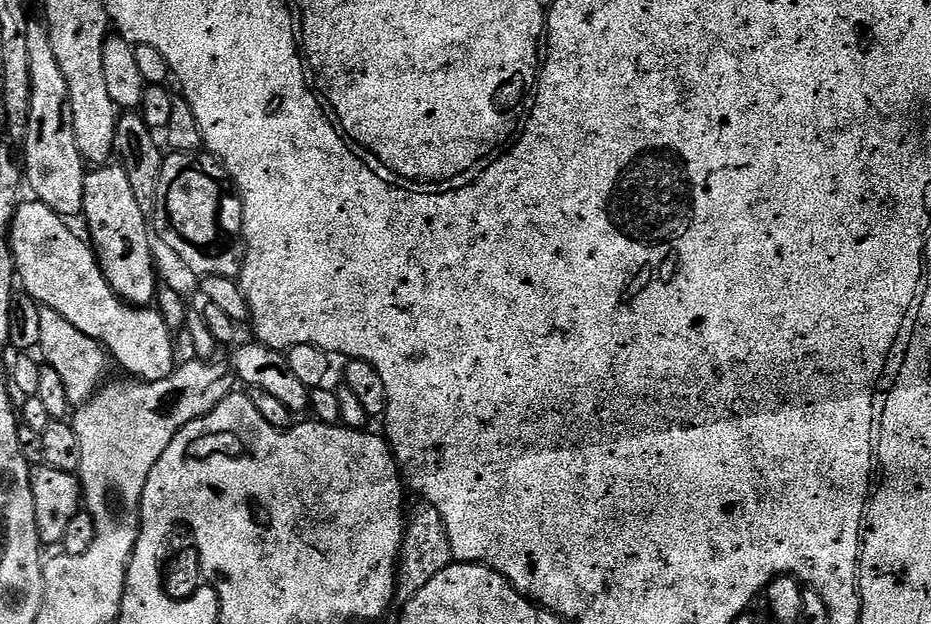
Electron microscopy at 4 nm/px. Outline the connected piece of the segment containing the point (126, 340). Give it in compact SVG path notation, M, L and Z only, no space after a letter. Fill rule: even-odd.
M32 202L28 212L16 211L8 230L8 243L12 245L16 274L23 291L37 304L53 308L82 334L96 340L113 361L116 359L128 371L125 373L129 377L146 384L172 379L177 363L176 348L172 345L173 329L155 307L129 306L116 296L102 274L89 241L83 235L75 236L68 224L65 217L39 202Z

